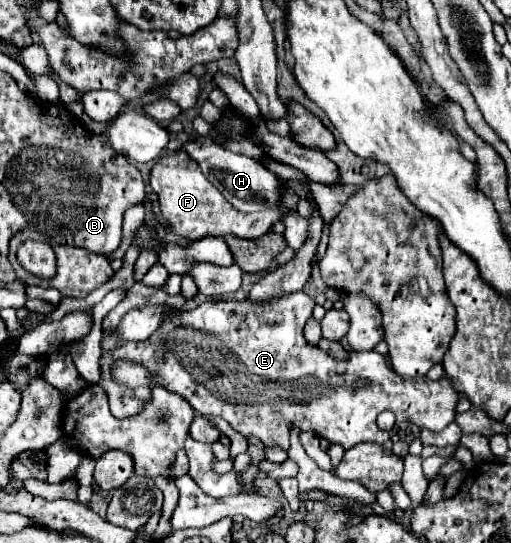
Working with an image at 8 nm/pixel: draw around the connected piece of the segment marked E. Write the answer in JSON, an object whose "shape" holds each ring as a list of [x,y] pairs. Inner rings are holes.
{"shape":[[[299,291],[299,293],[293,293],[293,295],[285,295],[285,297],[273,299],[273,301],[269,301],[269,303],[253,303],[253,301],[249,301],[249,299],[247,299],[247,301],[205,301],[205,303],[201,303],[201,305],[189,309],[189,311],[179,311],[179,313],[169,315],[169,319],[167,319],[147,341],[143,341],[143,343],[125,343],[125,345],[119,347],[117,351],[107,353],[107,355],[101,357],[101,381],[99,381],[99,385],[101,385],[101,387],[107,391],[107,395],[109,395],[111,413],[113,413],[115,417],[121,417],[121,419],[139,413],[141,407],[143,407],[143,403],[149,399],[151,387],[153,387],[153,385],[161,385],[161,387],[165,387],[165,389],[169,389],[169,391],[173,391],[173,393],[183,395],[183,397],[191,403],[191,407],[193,407],[197,413],[221,417],[221,419],[225,419],[237,433],[241,433],[241,435],[253,435],[253,437],[257,437],[259,441],[263,441],[265,445],[269,445],[269,447],[279,445],[279,447],[285,449],[285,451],[289,451],[289,431],[291,431],[293,427],[297,427],[299,431],[313,431],[313,433],[317,433],[319,437],[325,437],[329,443],[339,443],[339,445],[343,445],[345,449],[351,449],[351,447],[355,447],[357,443],[365,443],[365,441],[384,443],[390,439],[390,435],[395,435],[398,432],[397,429],[399,429],[399,425],[404,421],[409,421],[413,423],[413,425],[421,427],[421,429],[441,431],[443,427],[447,427],[447,425],[455,419],[455,413],[457,413],[455,407],[457,407],[457,401],[459,401],[459,391],[451,385],[451,381],[449,381],[447,375],[443,375],[439,381],[431,381],[431,379],[427,379],[427,377],[421,377],[421,379],[401,379],[401,375],[397,375],[397,371],[393,371],[393,367],[389,365],[389,357],[387,357],[387,355],[381,355],[381,353],[377,353],[377,351],[369,351],[369,353],[355,353],[355,351],[349,351],[349,359],[335,359],[333,355],[329,355],[327,351],[319,349],[317,345],[309,345],[309,343],[305,341],[305,337],[303,337],[303,329],[305,329],[307,319],[309,319],[311,313],[313,313],[313,307],[315,307],[315,299],[309,297],[307,293]],[[121,359],[123,359],[123,361],[137,363],[137,365],[143,365],[143,367],[155,377],[155,381],[153,381],[151,385],[141,387],[141,389],[127,389],[127,387],[121,387],[121,385],[113,383],[113,377],[111,377],[109,367],[111,367],[113,361],[121,361]],[[387,409],[395,413],[396,422],[394,424],[395,426],[393,426],[390,431],[385,432],[377,427],[375,419],[377,419],[377,415],[379,415],[381,411],[387,411]]]}

